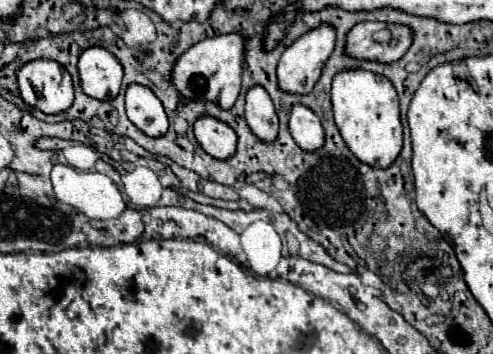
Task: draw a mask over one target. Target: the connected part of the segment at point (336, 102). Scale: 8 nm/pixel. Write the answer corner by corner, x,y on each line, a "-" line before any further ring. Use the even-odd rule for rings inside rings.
345,70
333,78
331,90
335,124
347,148
367,166
389,168
403,146
403,126
399,118
399,100
393,84
365,70

